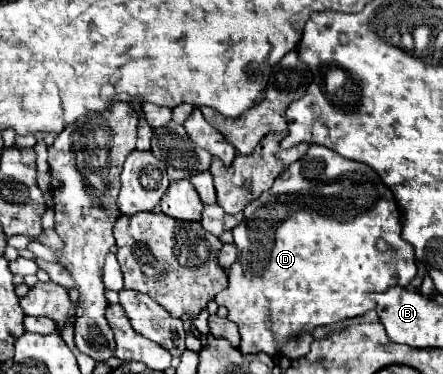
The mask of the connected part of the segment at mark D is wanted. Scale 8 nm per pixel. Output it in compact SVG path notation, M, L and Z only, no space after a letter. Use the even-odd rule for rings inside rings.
M311 144L307 154L301 160L289 164L281 172L281 176L275 178L273 186L269 190L265 190L265 194L261 194L257 200L253 200L253 202L249 202L249 206L245 206L243 216L245 216L243 222L233 230L235 246L239 250L239 256L237 256L237 262L229 268L229 286L215 296L215 302L219 306L227 308L227 312L229 312L227 318L239 326L239 332L241 332L241 348L239 350L241 350L241 354L265 352L269 356L275 356L277 350L281 348L281 344L285 344L287 340L291 340L291 338L295 338L303 332L313 332L317 326L325 326L325 324L333 324L333 322L339 322L339 320L355 318L355 316L361 316L369 310L375 310L377 304L371 298L371 294L387 290L391 286L407 288L411 284L411 280L415 278L415 274L417 274L413 246L401 238L401 230L403 230L401 210L399 210L399 204L397 204L393 192L383 184L383 180L377 176L377 172L373 168L369 168L367 164L355 162L355 160L347 160L347 158L339 156L337 152L325 148L325 146ZM381 238L391 248L389 252L379 252L377 250L377 240L381 240Z

